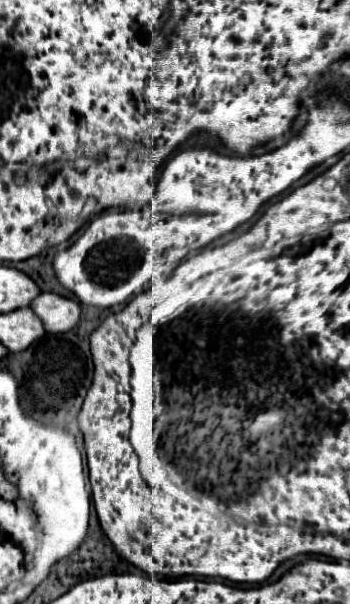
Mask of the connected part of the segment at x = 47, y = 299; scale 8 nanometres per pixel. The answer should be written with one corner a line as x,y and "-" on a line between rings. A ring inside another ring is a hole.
41,292
36,301
32,301
34,313
42,319
48,333
70,331
80,321
80,303
66,299
53,292

